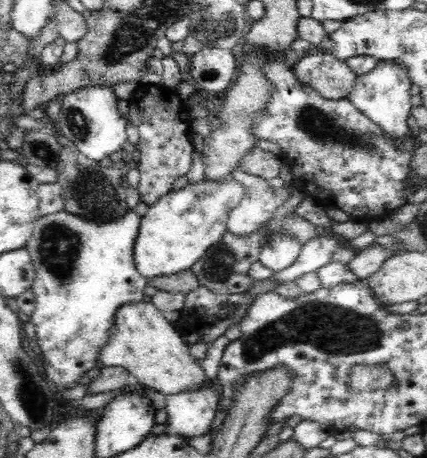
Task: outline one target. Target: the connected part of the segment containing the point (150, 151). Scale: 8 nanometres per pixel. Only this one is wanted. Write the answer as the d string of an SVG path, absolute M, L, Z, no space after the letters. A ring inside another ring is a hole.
M139 83L137 90L128 98L128 120L139 130L138 150L140 160L138 170L140 181L137 192L140 202L151 206L162 196L172 191L177 178L186 175L193 164L193 145L191 119L188 115L188 103L177 93L177 88Z

